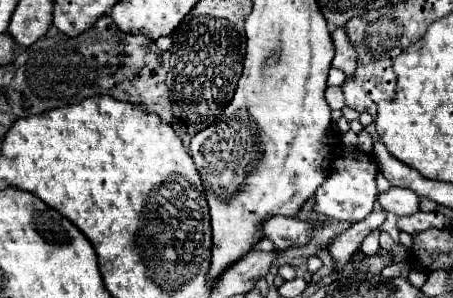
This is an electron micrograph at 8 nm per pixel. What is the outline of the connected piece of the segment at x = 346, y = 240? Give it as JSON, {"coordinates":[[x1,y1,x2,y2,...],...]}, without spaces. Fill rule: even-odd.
{"coordinates":[[371,212,369,218,365,218,363,222,355,222,351,224,343,234,335,236,327,250,331,254,331,258,335,260,335,270,333,274,339,274,347,264,349,264,349,258,359,250,363,238,373,230,373,228,379,228,381,224,385,222,385,212]]}

